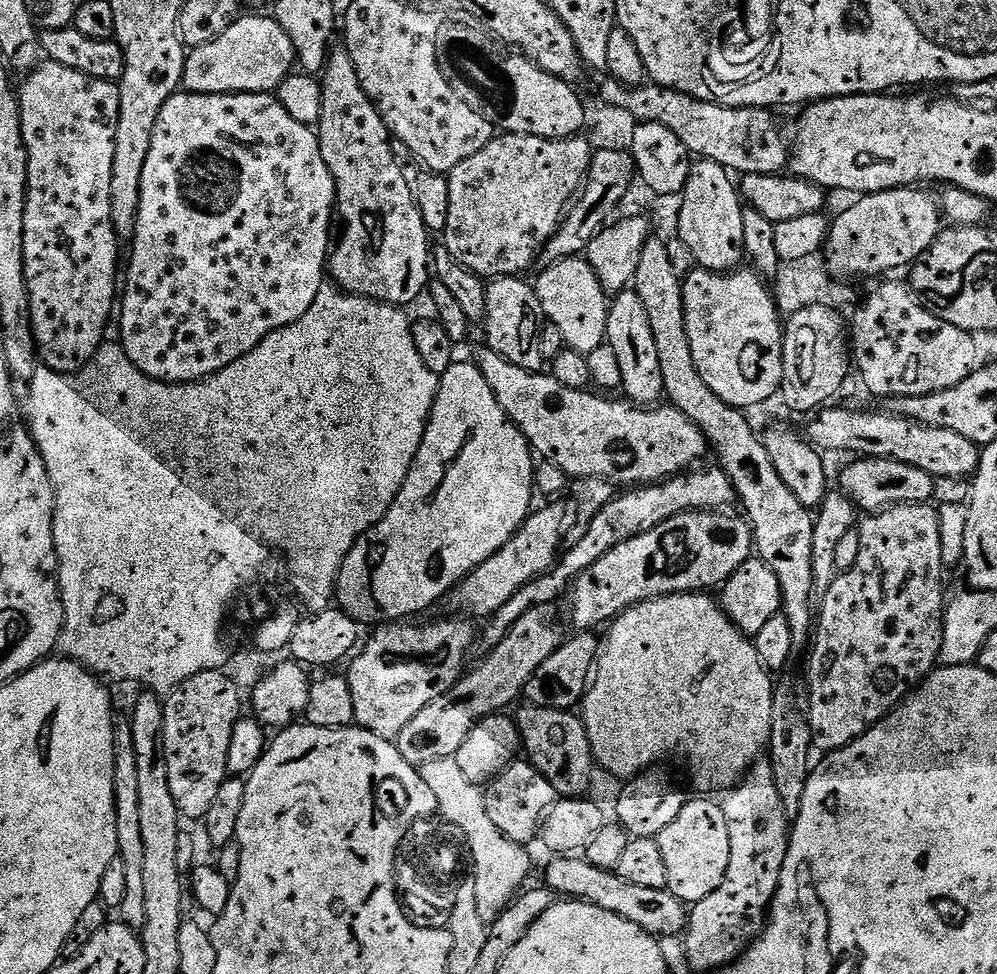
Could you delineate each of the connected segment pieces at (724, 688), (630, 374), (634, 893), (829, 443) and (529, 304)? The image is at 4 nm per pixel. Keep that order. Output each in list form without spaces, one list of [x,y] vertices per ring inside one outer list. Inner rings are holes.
[[[677,592],[671,597],[672,612],[664,608],[665,601],[642,600],[633,608],[621,612],[615,620],[611,621],[607,629],[608,637],[602,640],[598,648],[598,655],[594,665],[594,675],[591,677],[587,692],[584,693],[582,701],[582,719],[584,729],[590,738],[592,747],[592,759],[597,765],[600,764],[612,776],[624,776],[623,778],[636,778],[647,770],[651,764],[667,758],[671,752],[677,752],[682,759],[688,763],[688,772],[692,775],[692,784],[697,788],[697,793],[712,794],[715,788],[727,790],[733,784],[740,783],[740,777],[747,772],[749,766],[755,760],[761,759],[762,753],[767,749],[768,739],[772,733],[772,693],[774,691],[774,680],[762,661],[758,658],[758,650],[751,639],[740,642],[744,633],[737,630],[734,622],[726,615],[715,599],[712,600],[708,594],[698,592]]]
[[[625,290],[611,297],[605,330],[606,343],[614,346],[614,354],[618,354],[618,362],[622,369],[622,392],[625,392],[623,395],[636,406],[655,405],[659,401],[656,399],[664,396],[662,362],[658,362],[654,330],[650,330],[646,306],[642,306],[642,298],[638,298],[636,291]]]
[[[553,855],[549,860],[543,883],[554,889],[557,897],[587,900],[589,904],[598,905],[600,909],[610,910],[636,926],[642,926],[655,936],[677,936],[687,928],[686,906],[665,888],[655,890],[626,882],[619,873],[596,867],[582,856]]]
[[[848,406],[834,407],[825,407],[806,431],[807,439],[825,453],[856,452],[852,454],[906,462],[906,466],[918,466],[918,470],[926,470],[926,474],[934,478],[963,480],[975,476],[978,470],[981,445],[970,442],[970,438],[962,438],[962,434],[954,434],[954,430],[925,428],[918,422],[904,416],[893,416],[884,410],[851,412]]]
[[[520,276],[495,277],[488,284],[482,327],[488,335],[487,347],[506,358],[506,362],[514,362],[514,366],[522,366],[528,372],[538,372],[545,367],[542,350],[538,350],[542,313],[535,287],[529,281],[527,284]]]

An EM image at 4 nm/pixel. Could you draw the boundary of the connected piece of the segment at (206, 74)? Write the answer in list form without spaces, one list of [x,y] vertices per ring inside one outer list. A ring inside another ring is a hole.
[[[268,14],[241,15],[214,42],[198,46],[187,53],[183,87],[207,96],[227,96],[234,92],[275,93],[286,77],[293,75],[296,64],[294,42]],[[268,15],[268,16],[264,16]]]

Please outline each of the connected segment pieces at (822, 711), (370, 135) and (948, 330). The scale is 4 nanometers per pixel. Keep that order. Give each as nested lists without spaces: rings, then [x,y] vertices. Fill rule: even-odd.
[[[931,503],[926,504],[896,504],[875,514],[863,517],[859,525],[862,550],[858,550],[858,562],[848,572],[842,572],[832,581],[827,592],[823,593],[818,604],[818,619],[814,624],[814,643],[811,645],[812,661],[808,664],[808,700],[806,696],[808,725],[812,731],[812,742],[821,753],[839,752],[847,744],[853,744],[859,736],[866,735],[877,722],[883,720],[909,692],[920,687],[920,683],[937,667],[942,646],[941,612],[946,604],[944,596],[944,571],[946,565],[942,558],[942,538],[938,526],[938,511]]]
[[[336,46],[328,53],[324,64],[322,79],[322,114],[318,125],[322,158],[330,166],[330,174],[336,187],[338,220],[344,223],[344,233],[340,236],[340,245],[330,252],[330,276],[343,291],[364,296],[367,300],[378,300],[382,304],[409,306],[420,295],[425,295],[430,284],[430,248],[428,252],[428,227],[418,214],[414,202],[409,177],[404,177],[404,168],[396,161],[396,152],[392,149],[393,137],[384,120],[378,114],[374,102],[362,90],[358,82],[358,70],[354,70],[354,58],[350,58],[347,47]]]
[[[884,284],[872,297],[867,297],[856,315],[850,320],[850,351],[854,357],[854,368],[863,387],[876,396],[895,398],[898,396],[925,396],[941,392],[962,382],[977,367],[976,344],[969,333],[942,322],[913,293],[909,285]]]

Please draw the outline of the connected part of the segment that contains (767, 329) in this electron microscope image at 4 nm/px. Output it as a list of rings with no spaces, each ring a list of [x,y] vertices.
[[[697,267],[683,277],[684,309],[686,310],[686,334],[690,338],[690,350],[694,354],[694,366],[702,374],[702,382],[730,406],[741,410],[756,408],[772,395],[781,391],[781,381],[786,376],[783,366],[784,329],[782,316],[769,286],[755,271],[736,270],[731,274],[709,272]]]

